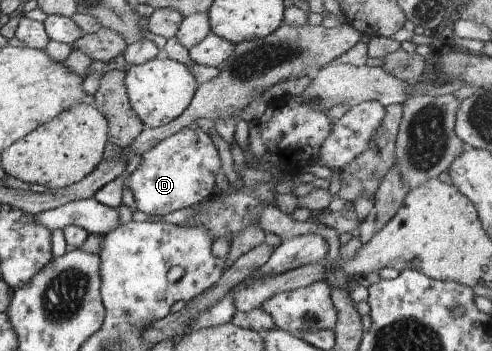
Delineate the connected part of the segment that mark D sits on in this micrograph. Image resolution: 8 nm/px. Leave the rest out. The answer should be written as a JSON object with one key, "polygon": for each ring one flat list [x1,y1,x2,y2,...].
{"polygon":[[199,127,194,130,182,128,140,156,140,165,125,173,124,187,128,185,132,191,137,209,148,215,163,216,176,209,196,206,210,197,220,166,220,155,212,138]]}

